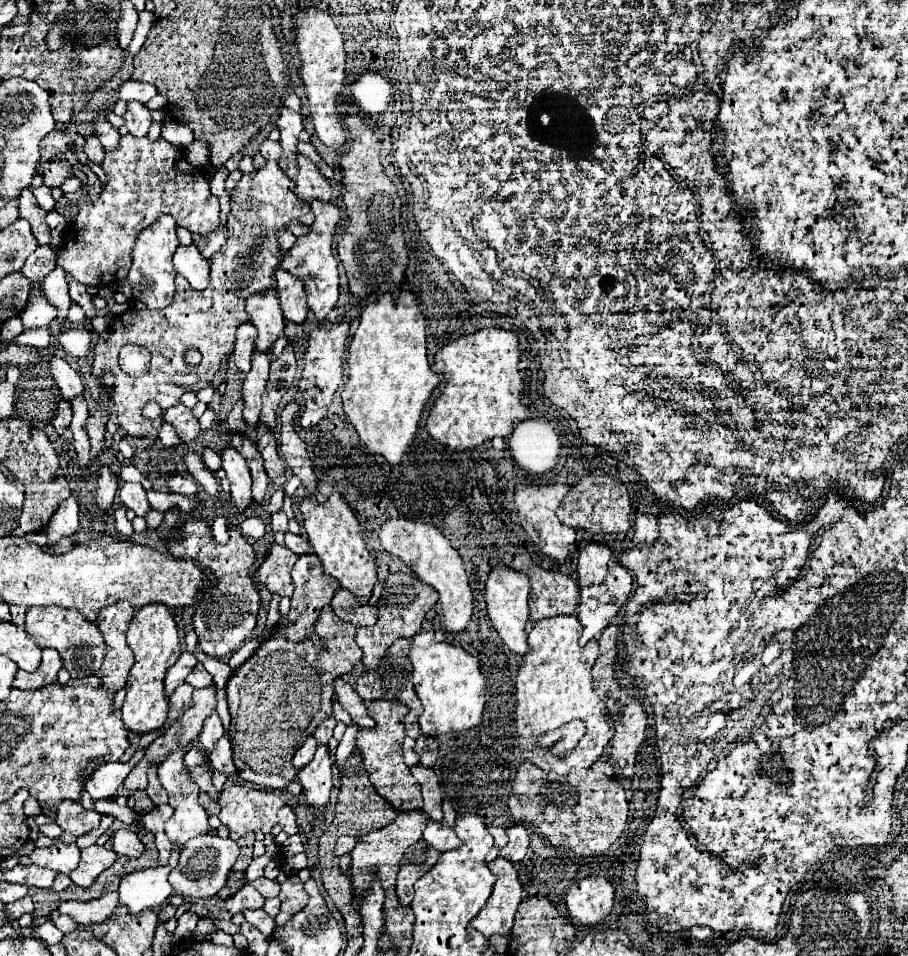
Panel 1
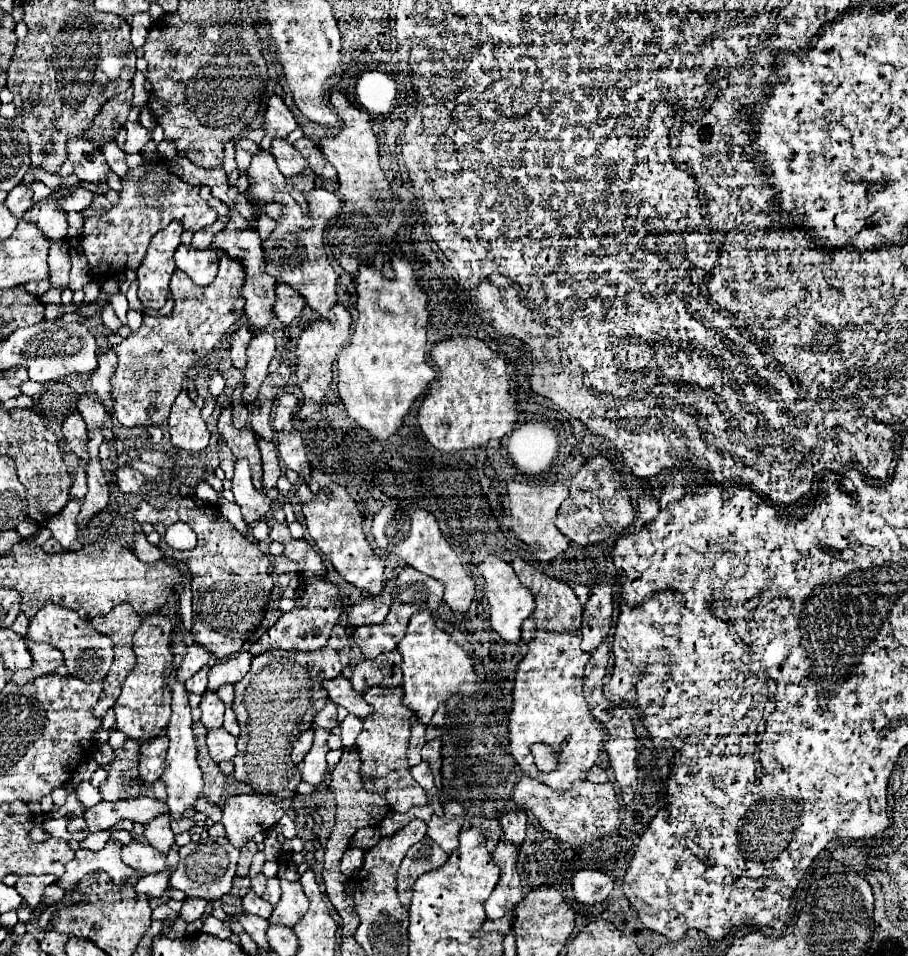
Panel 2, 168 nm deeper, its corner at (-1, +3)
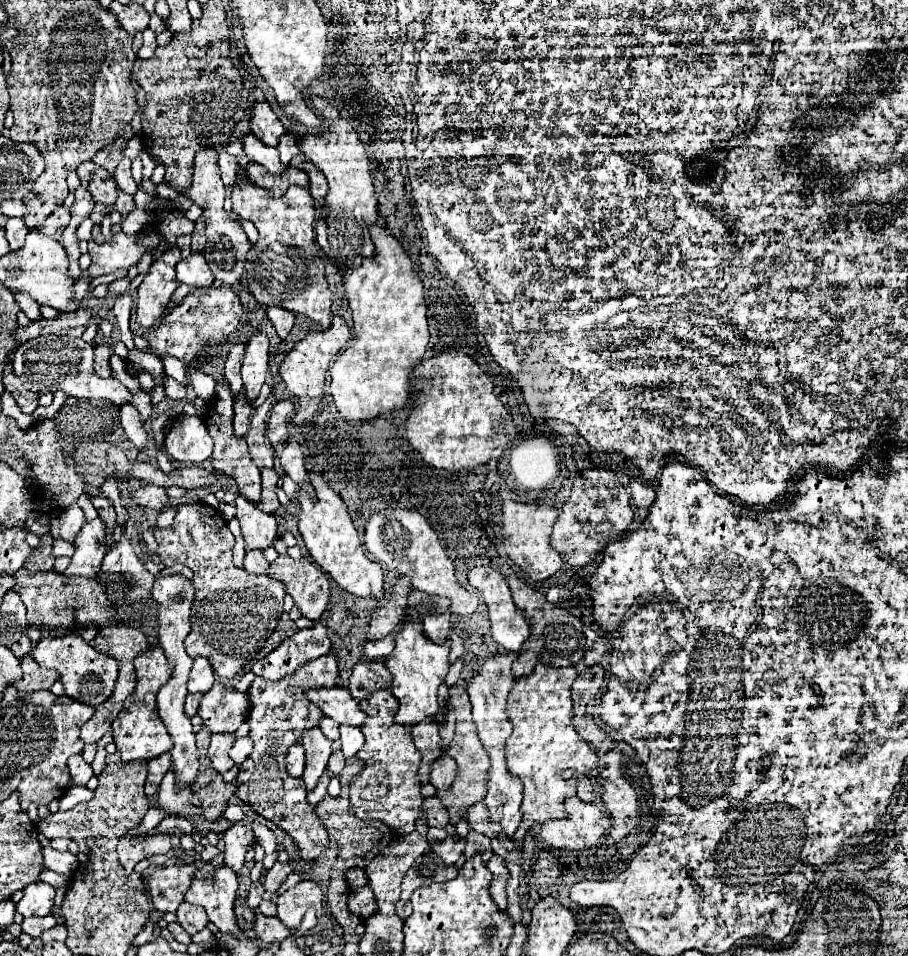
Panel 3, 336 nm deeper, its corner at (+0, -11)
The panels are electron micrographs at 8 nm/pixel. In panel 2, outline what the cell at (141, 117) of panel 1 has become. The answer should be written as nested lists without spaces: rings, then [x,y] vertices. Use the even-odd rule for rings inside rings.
[[[126,122],[126,144],[122,146],[122,150],[126,154],[136,154],[142,150],[142,146],[152,138],[148,134],[148,128],[144,128],[140,122]]]

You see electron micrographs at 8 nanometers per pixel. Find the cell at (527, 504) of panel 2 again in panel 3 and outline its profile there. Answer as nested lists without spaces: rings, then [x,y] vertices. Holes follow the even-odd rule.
[[[507,500],[501,505],[501,526],[503,526],[503,536],[505,540],[507,555],[517,566],[521,566],[533,580],[545,580],[553,576],[561,566],[563,560],[559,552],[549,544],[549,534],[553,524],[557,522],[559,510],[555,506],[545,506],[545,504],[523,504],[515,500]]]

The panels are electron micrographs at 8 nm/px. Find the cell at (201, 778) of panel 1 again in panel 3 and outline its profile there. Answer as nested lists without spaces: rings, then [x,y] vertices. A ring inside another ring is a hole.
[[[203,728],[195,736],[199,740],[197,748],[199,748],[201,768],[199,768],[199,778],[193,784],[193,792],[201,800],[203,816],[207,820],[217,820],[223,814],[227,802],[233,798],[235,786],[227,784],[223,780],[223,776],[211,766],[211,760],[207,756],[207,742],[205,742],[205,740],[209,740],[209,732]]]

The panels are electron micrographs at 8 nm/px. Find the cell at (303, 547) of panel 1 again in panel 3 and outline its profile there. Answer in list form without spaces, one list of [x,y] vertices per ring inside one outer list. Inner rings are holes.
[[[283,554],[271,562],[267,576],[285,582],[287,592],[305,618],[319,620],[319,616],[325,612],[331,596],[329,580],[309,558],[303,556],[295,560],[289,554]]]

